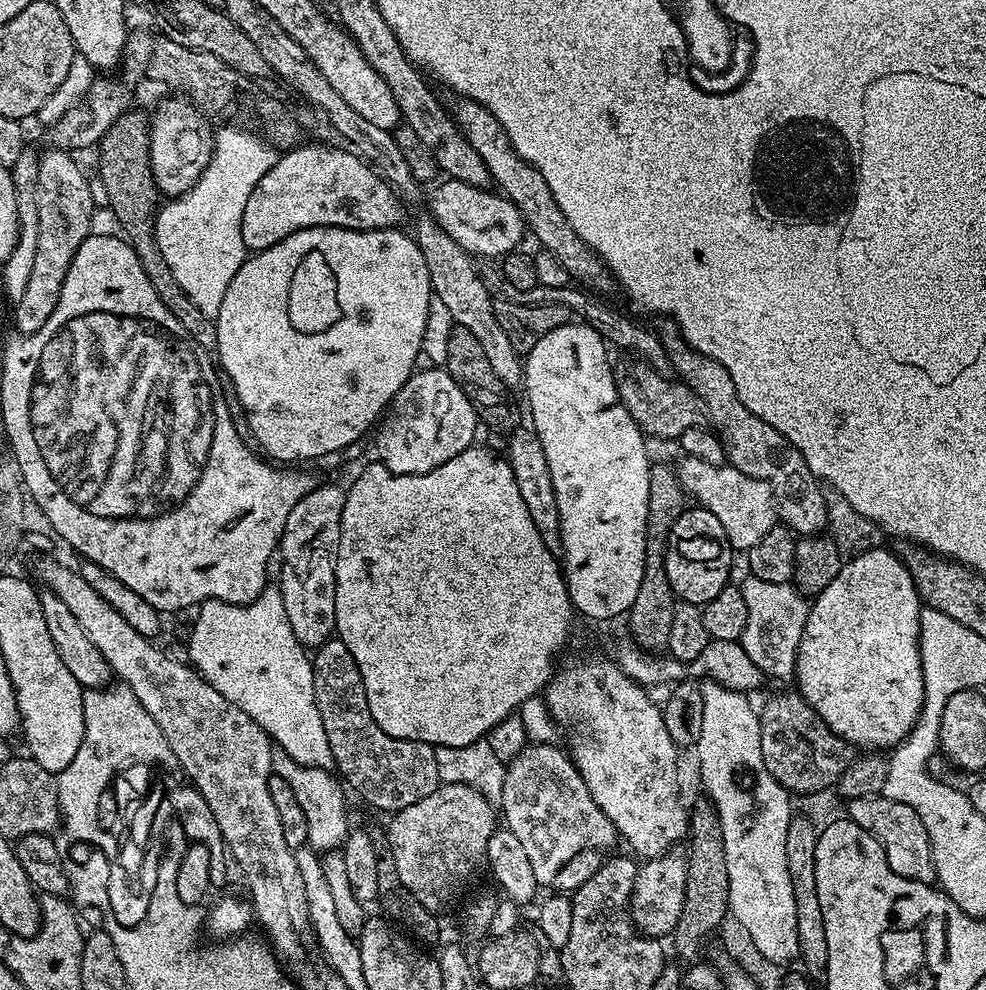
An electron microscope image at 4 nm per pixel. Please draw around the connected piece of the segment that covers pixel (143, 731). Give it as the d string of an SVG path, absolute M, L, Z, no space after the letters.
M123 682L85 691L84 722L96 722L96 732L90 724L84 724L84 733L90 738L90 742L96 742L96 766L92 766L92 778L96 780L86 780L84 784L76 786L70 780L56 776L60 814L63 823L68 825L63 829L63 838L76 837L76 831L70 826L75 821L84 823L99 817L102 804L97 802L96 796L104 800L118 774L127 773L135 764L157 764L160 768L174 770L180 768L174 750L170 750L166 742L164 731L160 729L158 722L154 722L154 718L150 718L150 714L146 714L138 698L134 698L128 685Z

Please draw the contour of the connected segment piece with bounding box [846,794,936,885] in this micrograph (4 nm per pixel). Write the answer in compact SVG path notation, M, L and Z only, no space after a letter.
M879 794L854 798L847 801L846 807L847 819L862 826L862 830L869 832L880 843L886 854L886 862L890 862L890 870L894 870L894 874L902 874L902 878L910 878L923 884L936 884L932 843L922 826L922 818L913 808L906 806L906 802L894 802L894 798Z

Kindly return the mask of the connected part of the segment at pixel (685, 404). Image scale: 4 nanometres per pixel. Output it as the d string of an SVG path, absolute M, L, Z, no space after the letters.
M648 366L641 367L630 369L618 380L620 399L630 410L640 431L649 437L661 436L664 440L676 442L686 430L701 427L702 405L695 392L679 379L665 378Z

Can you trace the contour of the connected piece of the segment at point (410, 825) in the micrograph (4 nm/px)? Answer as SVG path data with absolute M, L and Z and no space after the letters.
M441 784L426 798L401 808L391 817L388 824L388 848L394 866L398 870L398 878L402 878L402 886L426 906L426 910L437 914L460 892L460 887L476 872L476 867L485 863L488 855L488 843L498 827L498 812L482 793L465 784Z

